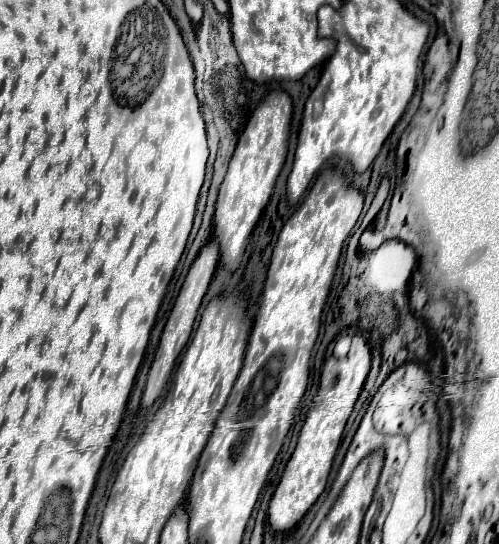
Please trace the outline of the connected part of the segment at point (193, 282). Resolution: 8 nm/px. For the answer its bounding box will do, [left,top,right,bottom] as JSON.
[140,239,220,415]

